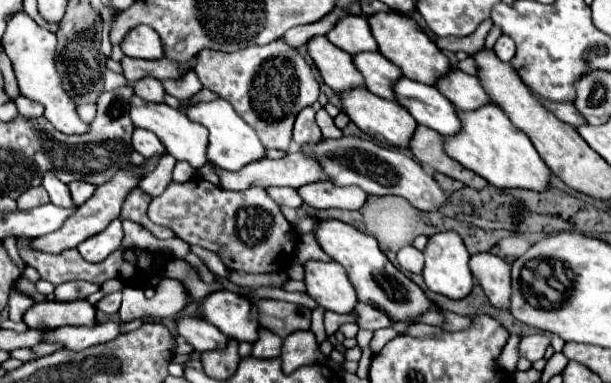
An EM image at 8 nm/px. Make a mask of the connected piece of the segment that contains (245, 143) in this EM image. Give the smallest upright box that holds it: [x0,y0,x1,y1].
[164,94,264,171]

